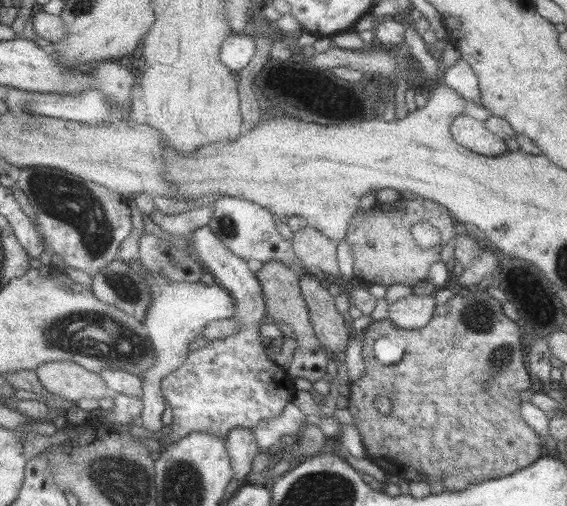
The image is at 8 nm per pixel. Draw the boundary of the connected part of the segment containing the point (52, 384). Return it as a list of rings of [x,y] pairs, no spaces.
[[[70,360],[46,362],[36,368],[40,383],[50,392],[66,400],[83,398],[101,400],[114,395],[99,373]]]

